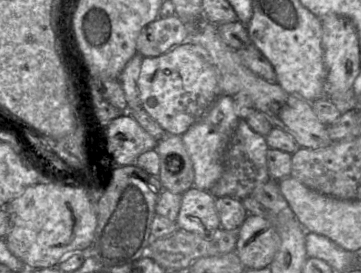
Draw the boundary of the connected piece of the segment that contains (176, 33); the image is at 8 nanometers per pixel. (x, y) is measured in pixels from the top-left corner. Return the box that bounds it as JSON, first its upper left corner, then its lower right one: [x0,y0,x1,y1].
[137,16,188,57]

